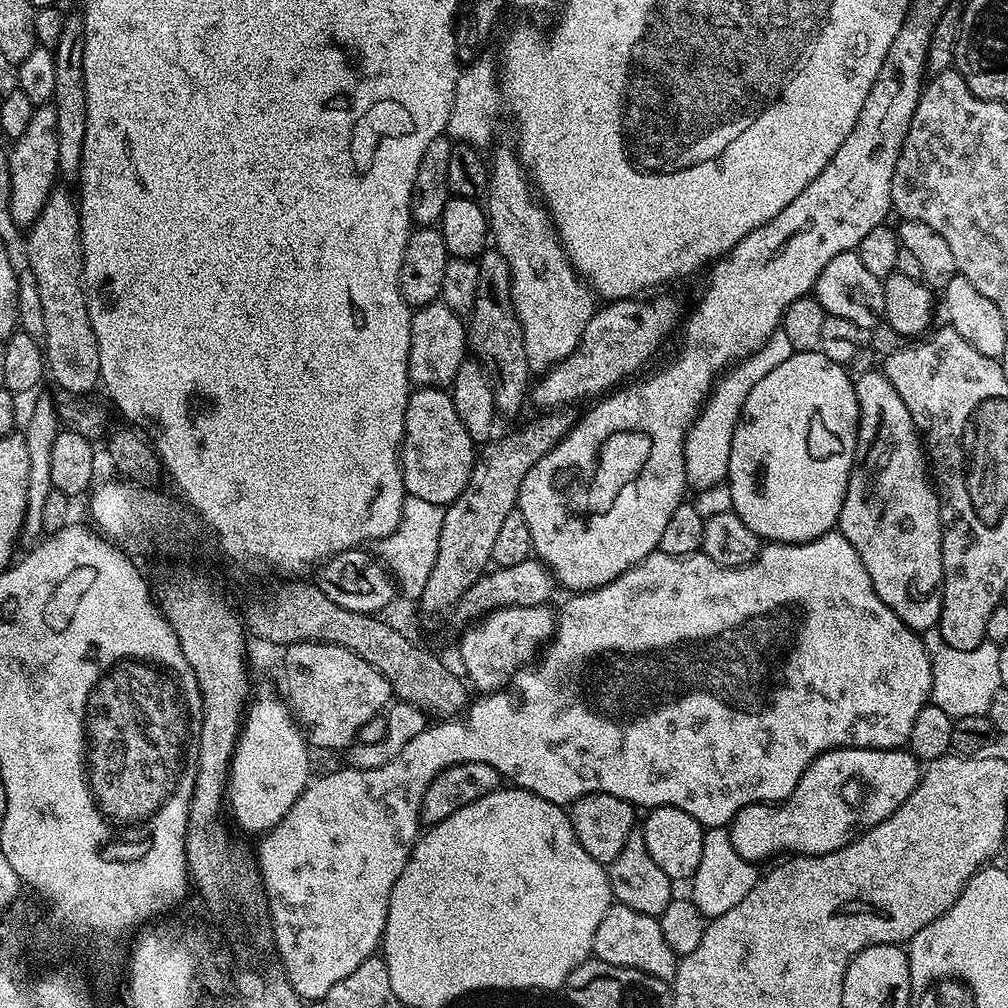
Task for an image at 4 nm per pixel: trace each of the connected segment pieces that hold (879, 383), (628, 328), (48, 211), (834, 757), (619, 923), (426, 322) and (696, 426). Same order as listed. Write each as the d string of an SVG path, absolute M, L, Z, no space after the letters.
M869 370L859 373L854 383L860 403L860 428L856 432L856 457L848 479L846 498L842 502L838 531L848 539L850 546L854 546L854 550L858 550L858 558L862 558L866 574L870 574L870 582L878 598L882 598L882 602L886 602L886 606L890 606L906 626L923 634L939 625L944 609L940 496L930 475L922 437L910 418L910 410L906 410L906 402L902 402L898 390L890 386L890 378L886 378L883 371Z
M656 296L653 300L644 299L613 300L597 307L582 334L582 342L578 342L578 346L565 360L539 377L540 385L537 388L535 385L530 392L531 403L536 403L540 410L560 410L587 396L599 397L615 389L625 378L635 377L639 373L636 371L659 350L660 343L675 328L677 331L682 320L678 297Z
M63 186L53 188L50 198L46 202L46 206L42 206L42 214L38 214L38 218L27 229L28 235L28 260L26 266L34 274L34 278L38 282L38 294L42 297L42 310L46 317L46 342L42 345L44 350L44 358L46 361L47 371L56 379L56 388L77 394L91 393L92 387L100 384L100 367L98 366L98 338L94 338L94 326L90 326L90 314L88 313L88 303L86 302L86 294L84 293L84 247L80 241L80 210L78 200L75 195L72 196Z
M832 748L813 760L787 800L777 805L751 804L738 810L728 828L730 842L734 842L734 850L738 850L742 858L753 862L768 860L775 852L801 856L821 856L837 852L851 844L857 834L867 832L869 828L890 818L890 814L894 814L894 810L898 810L902 802L910 798L921 775L921 761L904 748Z
M613 903L606 910L606 918L602 918L602 922L598 922L598 930L594 930L592 956L614 966L626 966L654 974L654 978L669 982L676 977L678 957L674 950L670 950L670 946L666 946L659 919L650 914L638 914L638 910L630 910L630 906Z
M443 302L426 304L413 311L408 359L408 378L413 385L447 389L465 358L466 324L457 312L447 308Z
M777 330L756 353L741 360L739 364L733 364L713 384L704 402L704 407L697 412L696 419L688 427L688 437L684 439L684 465L689 489L701 490L727 481L730 466L730 442L734 438L736 423L742 406L746 402L746 394L750 394L754 382L762 382L762 378L766 378L766 374L770 374L774 366L782 366L782 362L786 362L786 358L790 358L792 354L793 351L786 334L783 330Z

